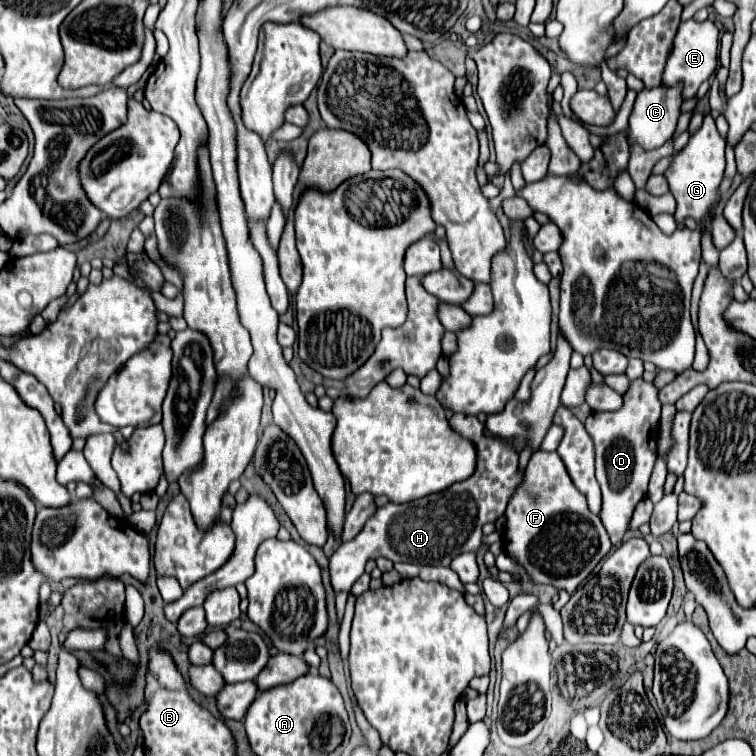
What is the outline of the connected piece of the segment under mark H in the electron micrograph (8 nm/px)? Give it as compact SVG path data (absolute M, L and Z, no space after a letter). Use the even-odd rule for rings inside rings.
M454 414L450 424L464 438L470 438L478 450L476 472L450 488L430 494L426 498L378 508L360 534L350 542L342 542L340 548L330 558L330 582L334 592L350 592L358 576L364 574L364 564L370 558L386 556L392 562L412 562L420 568L424 566L450 566L450 562L464 552L478 552L482 548L482 526L486 522L496 522L508 504L514 488L522 482L518 472L518 454L504 444L500 438L486 438L482 434L482 422L476 416Z

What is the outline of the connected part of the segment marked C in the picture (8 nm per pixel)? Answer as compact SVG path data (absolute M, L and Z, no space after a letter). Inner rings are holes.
M680 84L674 88L644 88L642 92L638 92L632 114L630 114L630 124L628 124L628 144L638 144L644 150L654 150L660 148L662 144L666 144L674 130L676 130L676 122L680 116L680 104L682 104L682 96L680 96Z

